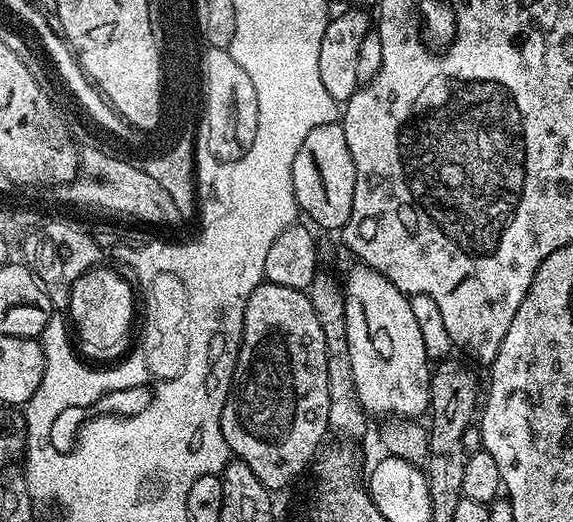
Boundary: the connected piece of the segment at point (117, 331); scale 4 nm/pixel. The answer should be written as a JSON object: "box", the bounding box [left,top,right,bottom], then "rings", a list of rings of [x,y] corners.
{"box":[66,267,137,363],"rings":[[[96,267],[85,271],[81,279],[73,283],[71,298],[66,308],[69,325],[73,330],[74,344],[78,352],[91,363],[118,362],[133,344],[131,324],[134,321],[136,324],[137,321],[137,297],[133,292],[132,282],[127,282],[121,274],[114,273],[111,269],[103,268]]]}

